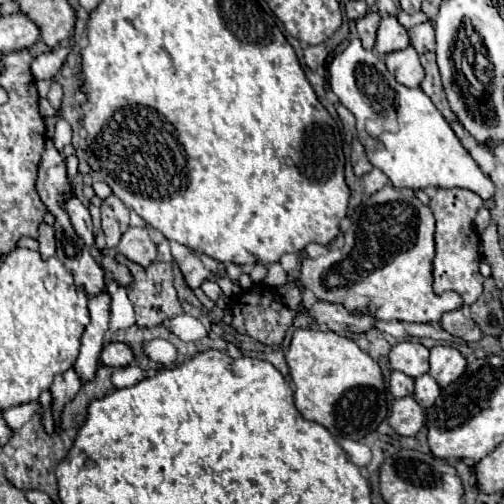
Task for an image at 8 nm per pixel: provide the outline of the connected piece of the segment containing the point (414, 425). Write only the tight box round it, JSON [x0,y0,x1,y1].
[389,397,425,435]

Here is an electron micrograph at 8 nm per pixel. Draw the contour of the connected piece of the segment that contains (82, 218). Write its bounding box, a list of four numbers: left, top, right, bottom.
[61,195,99,257]

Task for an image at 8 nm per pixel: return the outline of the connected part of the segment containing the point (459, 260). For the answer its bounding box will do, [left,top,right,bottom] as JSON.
[429,189,493,305]

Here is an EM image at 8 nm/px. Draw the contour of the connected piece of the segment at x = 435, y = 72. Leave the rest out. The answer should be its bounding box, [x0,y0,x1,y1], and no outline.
[421,53,459,125]

